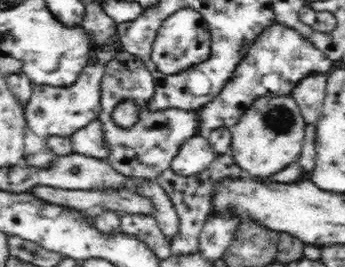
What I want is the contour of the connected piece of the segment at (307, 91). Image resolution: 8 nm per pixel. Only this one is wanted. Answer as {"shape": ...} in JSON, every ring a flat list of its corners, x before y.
{"shape":[[316,73,302,78,291,92,307,124,314,124,322,114,329,73]]}

